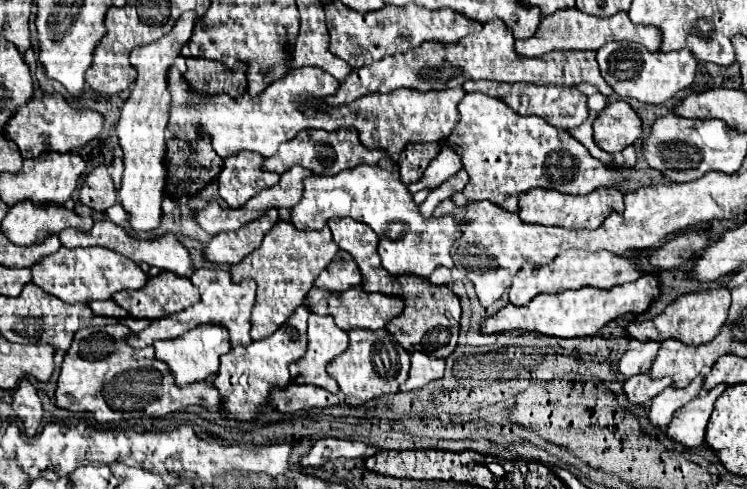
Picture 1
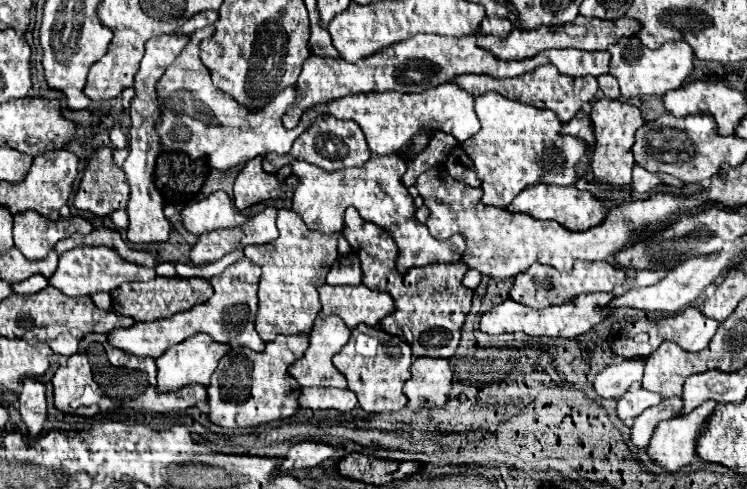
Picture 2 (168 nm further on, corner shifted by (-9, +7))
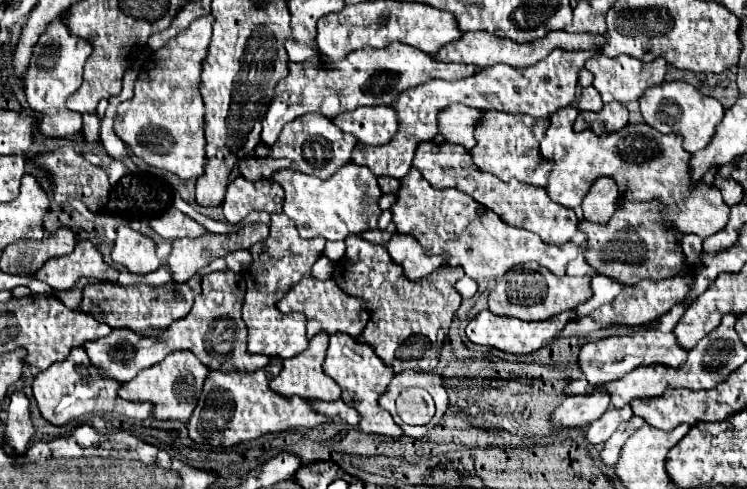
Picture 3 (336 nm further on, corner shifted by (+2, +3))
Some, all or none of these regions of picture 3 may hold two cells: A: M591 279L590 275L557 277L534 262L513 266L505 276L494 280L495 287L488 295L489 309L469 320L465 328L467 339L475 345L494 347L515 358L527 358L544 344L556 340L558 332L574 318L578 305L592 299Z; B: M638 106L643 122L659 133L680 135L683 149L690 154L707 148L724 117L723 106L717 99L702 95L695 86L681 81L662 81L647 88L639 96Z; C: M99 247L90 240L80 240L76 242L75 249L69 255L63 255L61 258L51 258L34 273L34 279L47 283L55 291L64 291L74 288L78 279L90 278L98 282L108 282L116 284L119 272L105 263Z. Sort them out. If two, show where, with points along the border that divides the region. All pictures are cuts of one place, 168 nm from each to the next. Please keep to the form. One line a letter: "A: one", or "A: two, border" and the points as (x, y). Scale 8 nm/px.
A: two, border (487, 310), (500, 317), (541, 321), (560, 312), (572, 309), (574, 311)
B: one
C: one

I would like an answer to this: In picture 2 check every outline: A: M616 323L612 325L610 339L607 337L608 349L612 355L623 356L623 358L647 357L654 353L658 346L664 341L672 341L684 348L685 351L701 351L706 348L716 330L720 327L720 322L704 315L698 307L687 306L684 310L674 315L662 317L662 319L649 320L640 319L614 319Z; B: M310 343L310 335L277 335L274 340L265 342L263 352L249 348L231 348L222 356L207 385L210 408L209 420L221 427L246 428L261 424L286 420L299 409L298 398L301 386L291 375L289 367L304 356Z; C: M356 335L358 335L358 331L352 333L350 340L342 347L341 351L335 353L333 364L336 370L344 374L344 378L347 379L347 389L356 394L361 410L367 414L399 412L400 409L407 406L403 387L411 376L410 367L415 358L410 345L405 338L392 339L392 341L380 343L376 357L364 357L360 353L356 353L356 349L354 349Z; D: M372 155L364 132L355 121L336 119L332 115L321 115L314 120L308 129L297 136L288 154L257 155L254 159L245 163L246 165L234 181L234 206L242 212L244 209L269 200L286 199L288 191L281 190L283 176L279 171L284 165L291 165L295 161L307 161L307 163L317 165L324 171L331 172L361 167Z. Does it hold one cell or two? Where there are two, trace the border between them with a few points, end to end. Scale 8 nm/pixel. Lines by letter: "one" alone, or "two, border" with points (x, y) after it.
A: one
B: one
C: one
D: two, border (264, 156), (262, 167), (268, 172), (278, 171)

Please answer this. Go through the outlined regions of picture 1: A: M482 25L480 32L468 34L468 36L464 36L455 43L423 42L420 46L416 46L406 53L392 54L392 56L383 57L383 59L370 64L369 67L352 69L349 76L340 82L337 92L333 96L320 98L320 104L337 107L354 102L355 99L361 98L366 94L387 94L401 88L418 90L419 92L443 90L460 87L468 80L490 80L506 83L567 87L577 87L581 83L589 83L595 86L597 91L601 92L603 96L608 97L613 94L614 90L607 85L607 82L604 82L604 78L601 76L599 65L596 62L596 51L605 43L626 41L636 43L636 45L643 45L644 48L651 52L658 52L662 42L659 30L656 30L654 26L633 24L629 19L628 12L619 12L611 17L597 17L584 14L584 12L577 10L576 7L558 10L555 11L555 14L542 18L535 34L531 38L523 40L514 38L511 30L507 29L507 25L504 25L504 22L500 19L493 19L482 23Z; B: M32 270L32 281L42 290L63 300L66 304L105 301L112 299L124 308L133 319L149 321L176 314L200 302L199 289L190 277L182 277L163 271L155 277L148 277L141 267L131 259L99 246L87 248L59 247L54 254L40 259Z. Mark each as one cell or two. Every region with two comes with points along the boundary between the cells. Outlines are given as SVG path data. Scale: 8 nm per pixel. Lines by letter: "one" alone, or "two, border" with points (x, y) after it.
A: two, border (516, 39), (513, 43), (515, 51), (526, 57), (535, 57), (554, 50), (595, 51)
B: two, border (148, 277), (145, 283), (137, 289), (121, 289), (112, 298)

